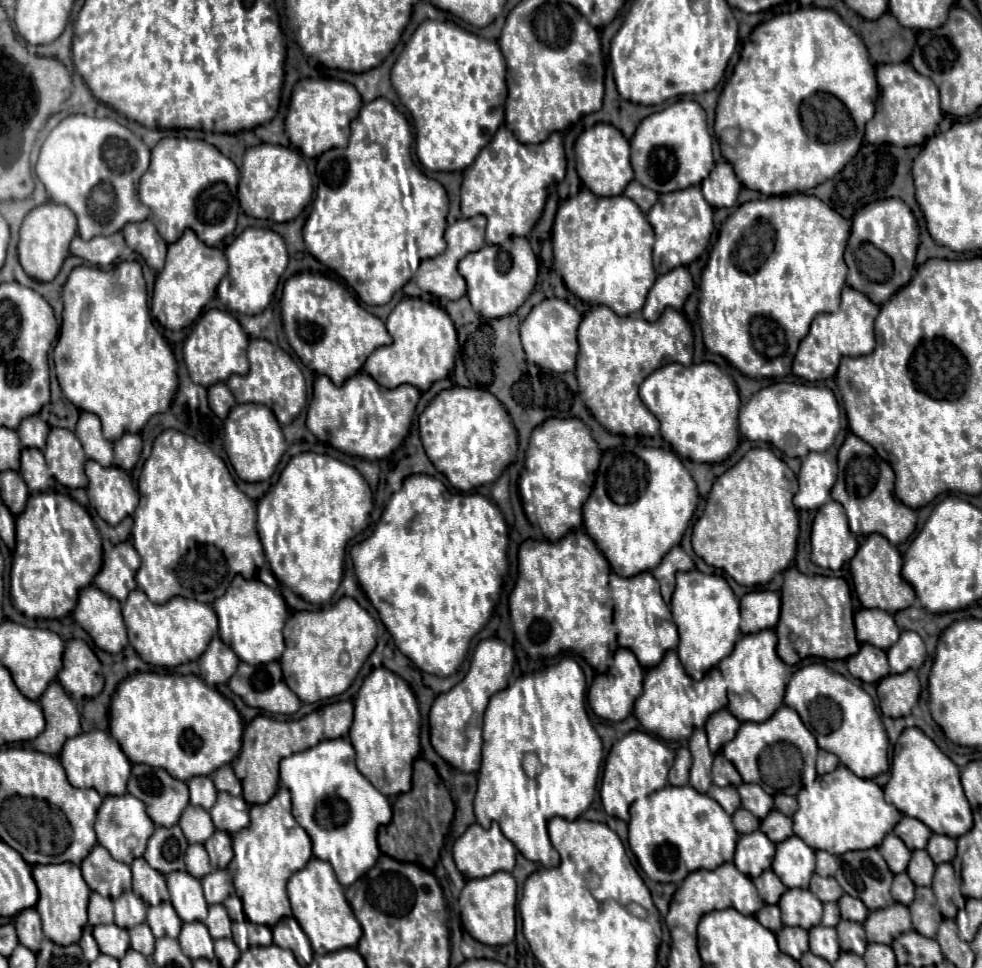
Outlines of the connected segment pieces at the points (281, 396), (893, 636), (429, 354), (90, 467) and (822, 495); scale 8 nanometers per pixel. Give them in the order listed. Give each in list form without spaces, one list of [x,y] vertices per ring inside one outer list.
[[[251,340],[247,348],[247,358],[251,364],[249,374],[231,376],[227,380],[227,386],[233,392],[235,400],[239,404],[243,402],[267,404],[267,408],[271,408],[271,412],[281,424],[291,424],[307,402],[305,378],[299,366],[293,362],[293,358],[285,350],[281,350],[277,344],[271,344],[267,340]]]
[[[859,610],[855,614],[855,632],[857,640],[877,646],[881,650],[891,648],[899,640],[899,628],[893,616],[885,610]]]
[[[403,298],[389,314],[387,330],[393,336],[393,344],[377,348],[363,366],[363,370],[373,376],[377,384],[381,384],[383,388],[411,384],[425,392],[431,388],[433,382],[450,375],[461,346],[457,330],[443,308],[421,298]]]
[[[89,460],[85,466],[89,478],[86,488],[89,503],[107,524],[119,524],[123,518],[131,516],[137,508],[137,490],[129,472],[109,466],[103,468]]]
[[[809,452],[801,462],[799,490],[793,498],[799,510],[817,510],[829,500],[837,478],[837,462],[821,452]]]

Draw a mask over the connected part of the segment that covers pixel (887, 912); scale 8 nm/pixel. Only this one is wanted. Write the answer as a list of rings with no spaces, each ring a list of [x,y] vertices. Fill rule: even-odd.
[[[893,904],[889,908],[869,912],[863,926],[867,932],[867,942],[891,944],[899,934],[905,934],[911,930],[909,908],[903,904]]]

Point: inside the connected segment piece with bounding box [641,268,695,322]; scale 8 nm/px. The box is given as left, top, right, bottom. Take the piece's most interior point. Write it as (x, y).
(672, 289)

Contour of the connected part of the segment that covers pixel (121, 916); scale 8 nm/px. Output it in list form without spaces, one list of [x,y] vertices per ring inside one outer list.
[[[123,892],[115,900],[115,924],[121,928],[133,928],[145,922],[147,904],[133,892]]]

